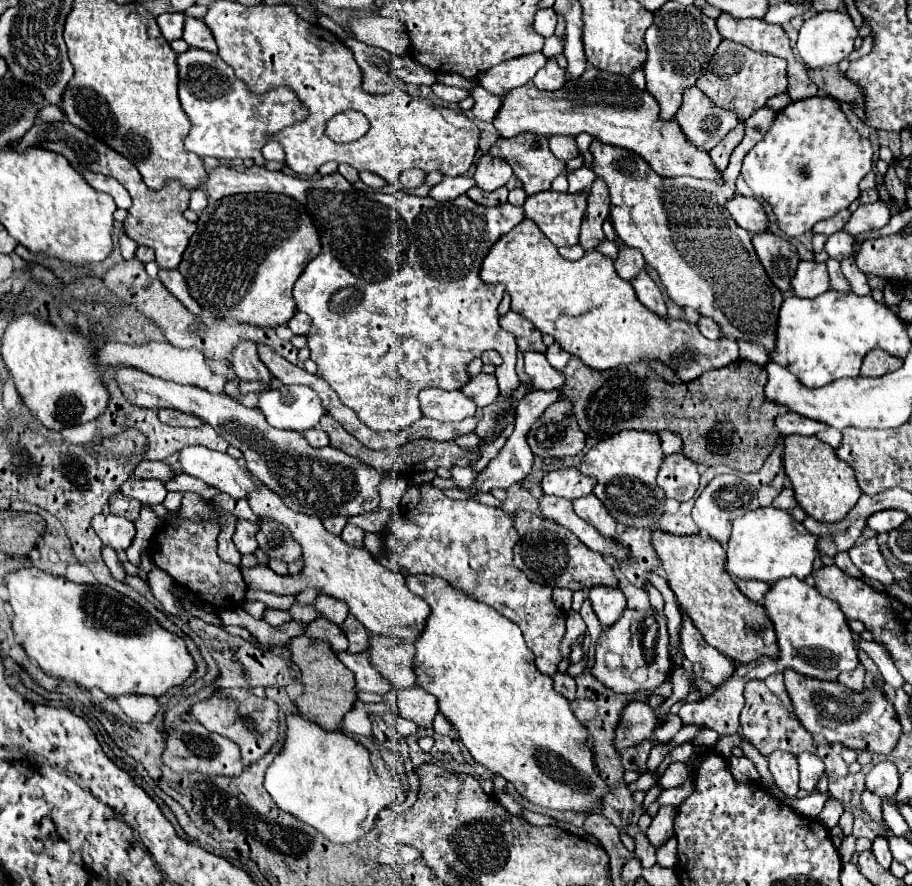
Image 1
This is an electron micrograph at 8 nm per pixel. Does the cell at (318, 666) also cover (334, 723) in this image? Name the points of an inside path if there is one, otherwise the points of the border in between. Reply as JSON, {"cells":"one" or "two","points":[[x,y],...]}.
{"cells":"one","points":[[333,695]]}

